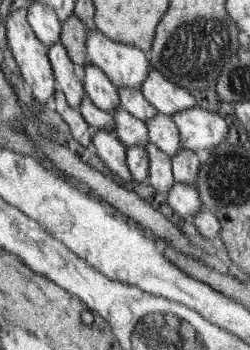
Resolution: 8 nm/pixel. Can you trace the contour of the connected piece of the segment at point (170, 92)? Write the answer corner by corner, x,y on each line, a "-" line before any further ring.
150,68
150,74
146,76
141,88
144,99
152,104
158,113
171,116
175,112
198,106
198,102
192,94
174,82
170,82
153,68

